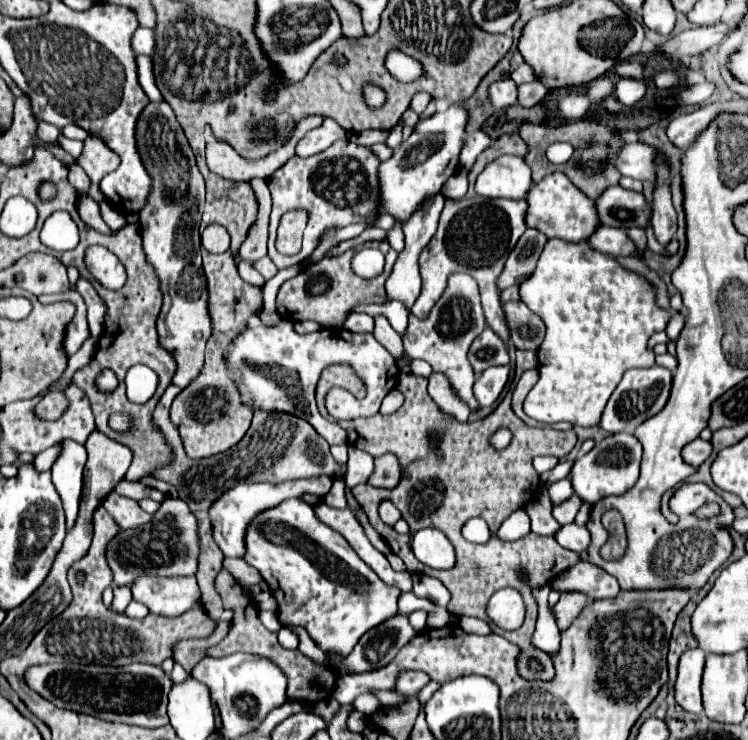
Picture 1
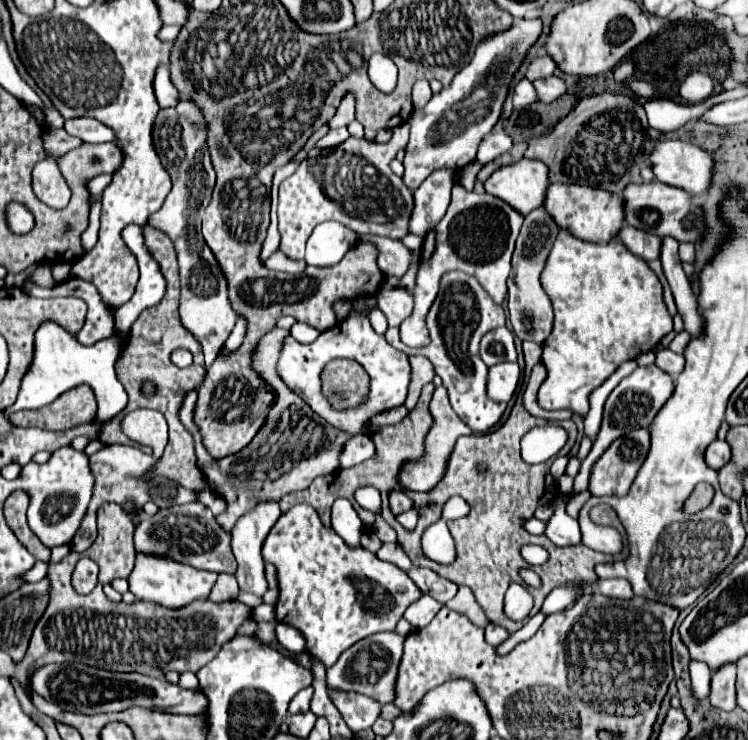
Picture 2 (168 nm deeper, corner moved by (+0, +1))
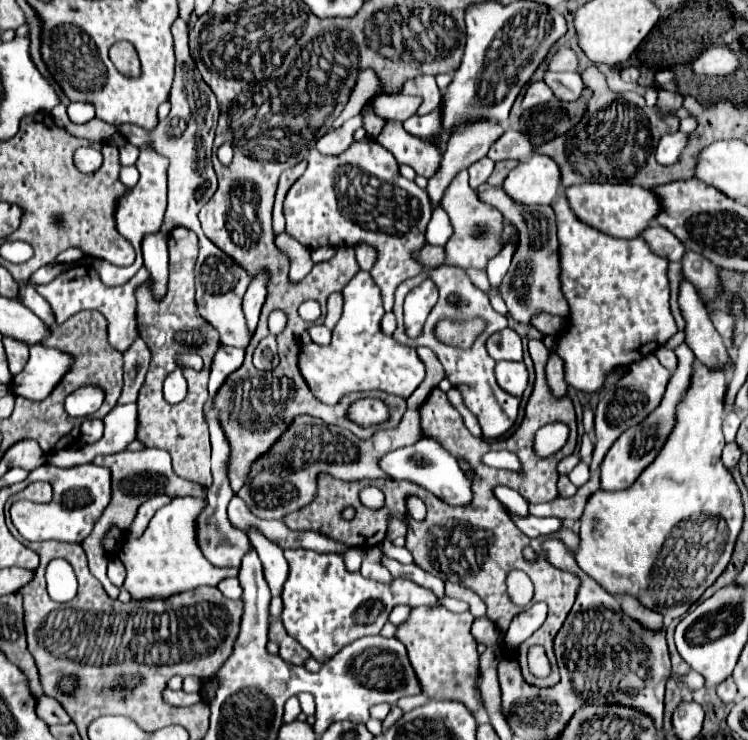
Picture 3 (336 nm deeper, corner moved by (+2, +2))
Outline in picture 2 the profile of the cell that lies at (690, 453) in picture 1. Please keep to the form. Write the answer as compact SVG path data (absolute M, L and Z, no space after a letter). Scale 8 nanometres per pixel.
M713 441L705 451L705 461L711 469L721 469L731 459L731 447L727 441Z

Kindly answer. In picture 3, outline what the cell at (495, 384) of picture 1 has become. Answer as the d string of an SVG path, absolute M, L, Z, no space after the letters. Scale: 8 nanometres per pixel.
M497 362L497 384L511 396L521 396L527 386L527 368L523 362Z

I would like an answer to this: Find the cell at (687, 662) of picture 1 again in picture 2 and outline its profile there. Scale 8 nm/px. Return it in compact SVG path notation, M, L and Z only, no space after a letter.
M691 661L691 681L693 681L693 691L697 699L705 699L709 695L709 683L711 683L711 671L705 663Z

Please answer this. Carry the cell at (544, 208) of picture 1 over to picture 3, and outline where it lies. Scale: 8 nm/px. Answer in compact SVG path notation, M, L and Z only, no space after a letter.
M575 184L563 190L575 216L603 234L613 238L635 238L643 228L649 226L653 214L659 206L655 204L655 194L641 186L617 186L617 184Z

